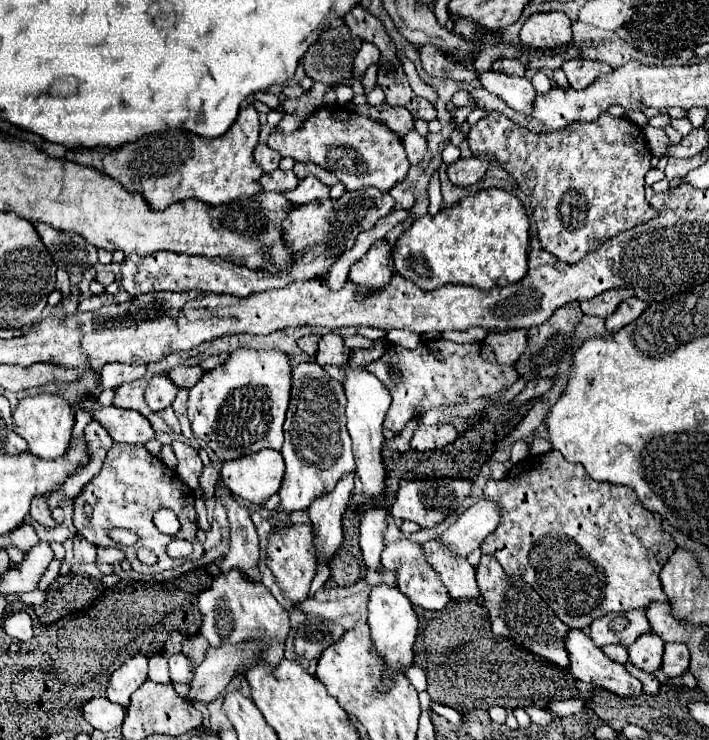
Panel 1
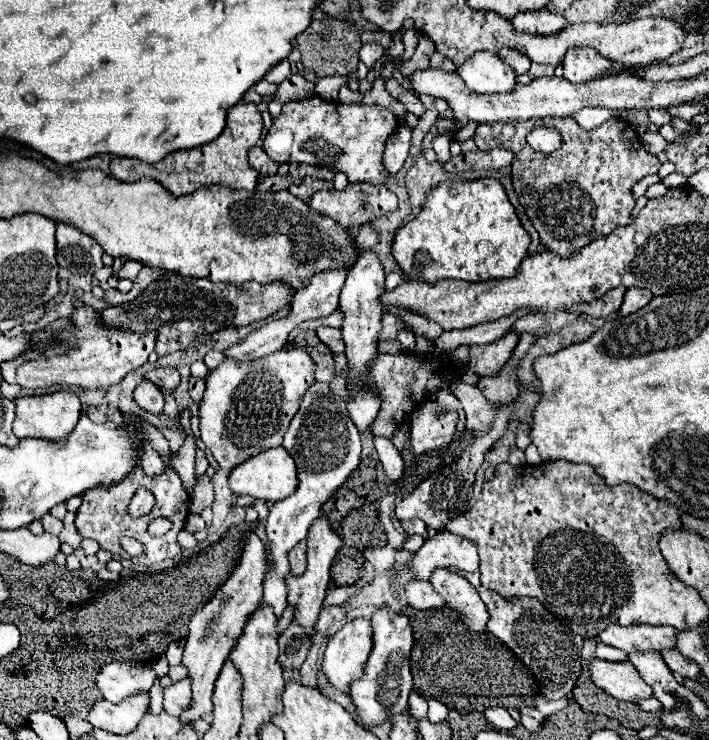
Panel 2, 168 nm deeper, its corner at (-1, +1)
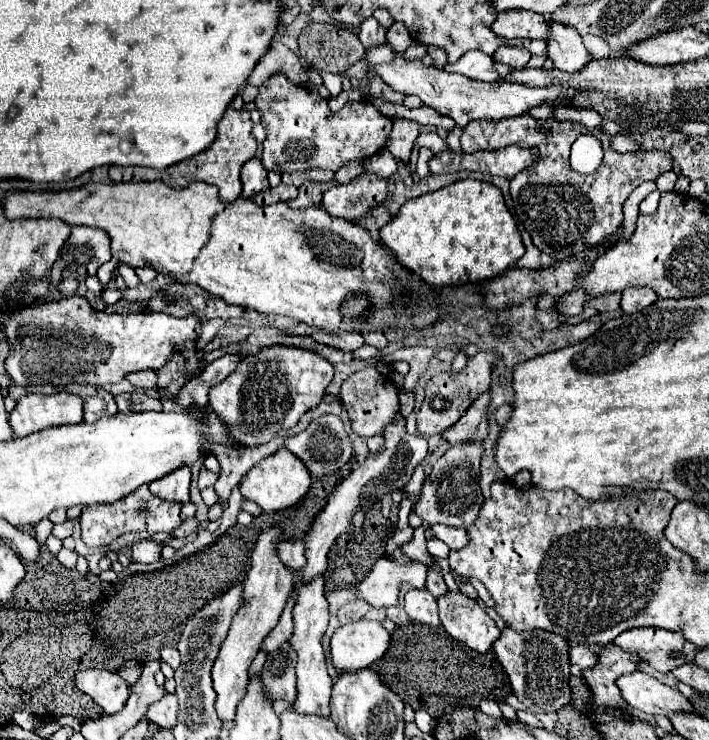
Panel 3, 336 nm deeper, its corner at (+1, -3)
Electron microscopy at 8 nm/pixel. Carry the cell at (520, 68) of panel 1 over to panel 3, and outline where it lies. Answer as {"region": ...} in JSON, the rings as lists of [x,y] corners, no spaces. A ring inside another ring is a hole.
{"region":[[[500,47],[494,53],[494,59],[512,67],[512,69],[524,69],[530,61],[530,53],[524,47]]]}

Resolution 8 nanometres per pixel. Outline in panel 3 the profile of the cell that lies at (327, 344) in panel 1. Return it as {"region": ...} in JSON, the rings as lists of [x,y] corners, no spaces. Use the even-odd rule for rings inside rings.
{"region":[[[314,331],[312,339],[322,343],[322,345],[330,345],[330,347],[338,347],[344,351],[356,351],[358,347],[364,345],[364,337],[360,333],[326,333],[326,331]]]}

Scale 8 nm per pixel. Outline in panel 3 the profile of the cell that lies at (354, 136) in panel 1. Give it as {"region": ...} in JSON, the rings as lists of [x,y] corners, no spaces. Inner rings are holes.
{"region":[[[284,73],[268,77],[256,95],[256,107],[262,115],[266,129],[262,165],[266,171],[294,173],[306,169],[330,169],[338,171],[352,159],[366,159],[386,145],[392,131],[392,119],[384,117],[372,103],[348,101],[338,113],[332,113],[328,99],[322,99],[314,91],[294,85]]]}

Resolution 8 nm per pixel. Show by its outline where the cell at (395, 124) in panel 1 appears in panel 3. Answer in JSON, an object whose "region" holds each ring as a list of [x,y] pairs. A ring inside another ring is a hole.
{"region":[[[394,23],[388,29],[388,45],[392,45],[396,53],[404,53],[406,47],[410,47],[410,43],[412,43],[412,37],[402,23]]]}

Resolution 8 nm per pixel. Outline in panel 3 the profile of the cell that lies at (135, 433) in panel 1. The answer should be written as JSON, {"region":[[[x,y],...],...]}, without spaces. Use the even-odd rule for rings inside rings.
{"region":[[[180,467],[180,471],[172,471],[170,475],[166,475],[166,479],[156,479],[154,483],[150,483],[152,495],[166,499],[166,501],[174,501],[174,503],[190,501],[188,487],[190,487],[190,469],[188,467]]]}

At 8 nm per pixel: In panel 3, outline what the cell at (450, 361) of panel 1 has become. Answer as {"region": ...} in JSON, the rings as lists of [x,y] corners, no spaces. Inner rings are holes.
{"region":[[[362,369],[350,375],[340,389],[340,397],[344,401],[344,407],[352,421],[352,433],[360,437],[372,437],[382,435],[382,427],[394,419],[394,415],[400,411],[398,405],[398,387],[390,381],[390,377],[378,373],[378,369]]]}

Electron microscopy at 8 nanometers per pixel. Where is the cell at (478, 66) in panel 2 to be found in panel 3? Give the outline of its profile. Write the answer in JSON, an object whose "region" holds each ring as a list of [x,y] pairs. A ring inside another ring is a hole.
{"region":[[[468,51],[456,63],[448,63],[444,67],[450,73],[460,73],[476,81],[496,81],[498,73],[494,71],[494,59],[484,55],[482,51]]]}

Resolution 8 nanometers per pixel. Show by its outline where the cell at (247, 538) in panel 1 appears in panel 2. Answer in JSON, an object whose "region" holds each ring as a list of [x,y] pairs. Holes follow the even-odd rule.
{"region":[[[246,531],[244,533],[244,549],[242,549],[238,567],[228,577],[228,581],[216,591],[216,595],[190,621],[190,633],[186,637],[186,649],[184,649],[182,663],[188,667],[190,677],[194,679],[194,683],[192,683],[194,699],[192,699],[192,707],[188,711],[184,711],[184,715],[180,717],[182,723],[194,723],[212,711],[214,681],[216,681],[222,665],[226,663],[232,643],[240,635],[248,615],[262,601],[262,581],[264,581],[266,571],[268,571],[268,563],[266,563],[266,555],[264,555],[264,543],[258,539],[258,535],[254,531]]]}

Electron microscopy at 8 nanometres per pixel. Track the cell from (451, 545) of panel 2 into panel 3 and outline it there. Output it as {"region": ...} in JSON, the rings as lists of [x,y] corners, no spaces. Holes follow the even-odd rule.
{"region":[[[380,557],[364,581],[356,585],[358,599],[372,607],[392,607],[398,603],[398,589],[404,581],[422,589],[426,581],[426,565],[418,561],[402,565],[390,557]]]}

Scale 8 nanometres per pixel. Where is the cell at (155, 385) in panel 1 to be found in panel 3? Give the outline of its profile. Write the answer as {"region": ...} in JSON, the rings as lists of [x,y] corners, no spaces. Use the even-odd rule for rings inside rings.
{"region":[[[124,393],[124,395],[116,395],[114,401],[116,401],[120,413],[160,411],[162,409],[162,401],[154,399],[154,397],[148,397],[146,393]]]}

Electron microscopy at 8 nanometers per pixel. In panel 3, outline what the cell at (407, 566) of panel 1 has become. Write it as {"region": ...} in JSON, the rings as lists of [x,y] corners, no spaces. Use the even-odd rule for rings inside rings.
{"region":[[[410,589],[404,597],[404,611],[408,613],[408,617],[412,621],[428,621],[432,617],[432,627],[440,625],[438,619],[438,607],[436,607],[436,599],[430,595],[428,589]]]}

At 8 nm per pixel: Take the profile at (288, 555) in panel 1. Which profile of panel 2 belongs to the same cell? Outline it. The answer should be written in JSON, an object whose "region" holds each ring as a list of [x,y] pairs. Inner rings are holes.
{"region":[[[300,541],[288,551],[288,561],[292,575],[302,575],[306,571],[306,541]]]}

